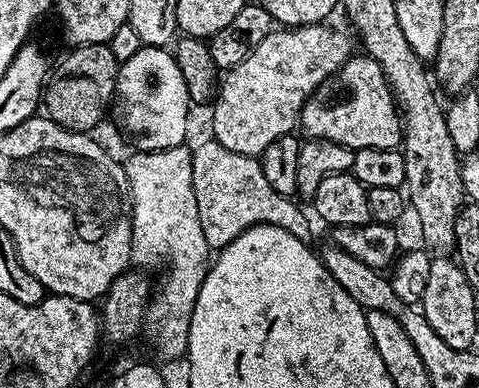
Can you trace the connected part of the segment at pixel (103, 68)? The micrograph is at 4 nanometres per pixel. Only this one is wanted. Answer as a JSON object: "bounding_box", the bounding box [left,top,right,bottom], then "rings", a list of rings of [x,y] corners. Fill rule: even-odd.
{"bounding_box":[45,44,120,133],"rings":[[[110,44],[106,45],[76,45],[70,50],[71,54],[60,63],[59,66],[54,66],[53,72],[50,74],[49,80],[47,82],[47,88],[45,90],[45,113],[46,116],[50,117],[51,120],[56,121],[61,127],[66,129],[72,129],[74,133],[87,133],[91,131],[91,128],[98,123],[99,120],[103,117],[103,112],[107,109],[107,104],[112,104],[113,98],[115,97],[115,80],[119,74],[120,62],[113,55]]]}

